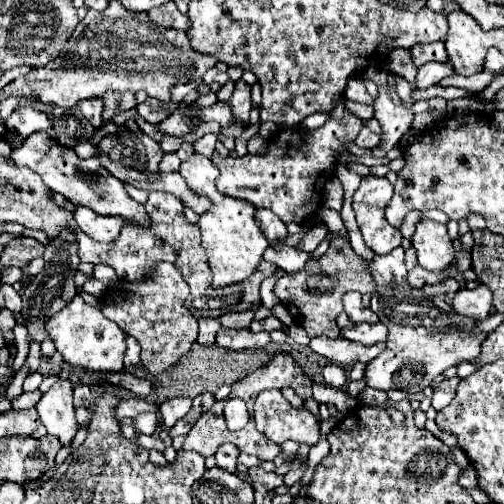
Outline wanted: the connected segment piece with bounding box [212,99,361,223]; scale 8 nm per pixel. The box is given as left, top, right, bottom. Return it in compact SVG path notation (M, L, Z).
M343 99L333 109L331 119L313 131L307 131L305 127L295 129L281 129L277 137L269 141L269 149L263 157L257 155L245 155L245 157L222 158L217 151L214 152L212 161L221 171L219 175L219 191L231 197L247 199L255 207L263 207L273 211L281 217L281 221L291 223L303 223L303 219L319 209L321 191L323 189L323 171L325 178L329 179L334 174L327 174L335 167L337 153L343 153L341 141L349 139L353 141L357 133L361 131L361 119L345 111Z

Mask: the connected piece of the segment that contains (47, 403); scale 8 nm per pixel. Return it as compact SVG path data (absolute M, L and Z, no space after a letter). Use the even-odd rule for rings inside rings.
M59 377L59 381L37 403L37 411L43 425L47 427L47 433L55 435L61 441L61 445L69 445L79 429L73 409L71 379Z

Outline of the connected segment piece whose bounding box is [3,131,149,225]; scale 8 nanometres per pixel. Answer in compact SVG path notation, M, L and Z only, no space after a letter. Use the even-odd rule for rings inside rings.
M7 131L3 135L7 145L11 147L11 159L17 167L29 167L31 171L39 173L45 183L49 183L49 189L69 197L75 205L83 205L93 209L99 215L121 215L127 221L135 221L139 225L147 225L149 217L145 213L145 207L129 197L123 183L113 177L99 161L99 155L93 155L89 159L77 157L73 149L67 149L59 145L53 137L47 133L33 133L25 139L19 139L17 133ZM19 139L19 141L17 141Z

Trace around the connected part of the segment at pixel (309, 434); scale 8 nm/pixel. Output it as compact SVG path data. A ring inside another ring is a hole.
M277 389L259 393L253 417L257 431L279 445L287 439L309 445L319 441L319 421L315 415L311 415L307 409L293 407Z

